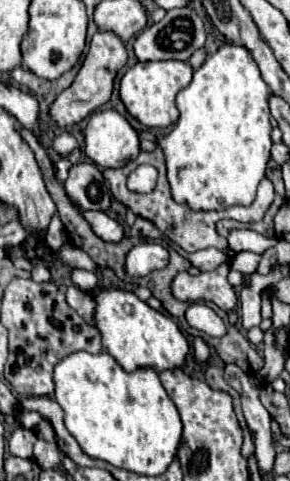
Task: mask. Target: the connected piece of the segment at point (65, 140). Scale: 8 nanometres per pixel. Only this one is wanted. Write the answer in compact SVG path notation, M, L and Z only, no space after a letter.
M61 133L61 135L55 139L53 147L55 147L55 151L57 151L59 155L69 155L69 153L77 147L77 139L75 139L71 133Z

